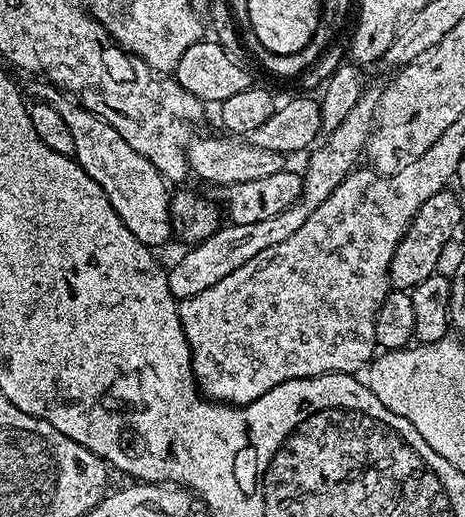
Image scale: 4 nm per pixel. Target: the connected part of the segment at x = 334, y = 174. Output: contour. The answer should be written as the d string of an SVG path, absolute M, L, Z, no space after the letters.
M370 88L363 89L360 100L356 100L356 108L344 116L344 124L340 128L329 131L321 139L320 144L315 145L309 151L310 163L302 174L302 195L298 197L294 205L289 206L284 212L272 216L268 220L260 220L257 224L222 224L212 236L208 236L203 242L193 243L192 248L174 267L166 270L168 288L172 296L179 300L191 298L204 288L212 288L212 284L220 284L224 276L236 272L236 268L244 268L248 260L260 256L268 248L276 244L284 244L292 232L296 232L341 182L349 176L359 165L358 157L363 157L366 143L370 141L370 133L374 131L376 125L376 115L378 114L379 91Z

